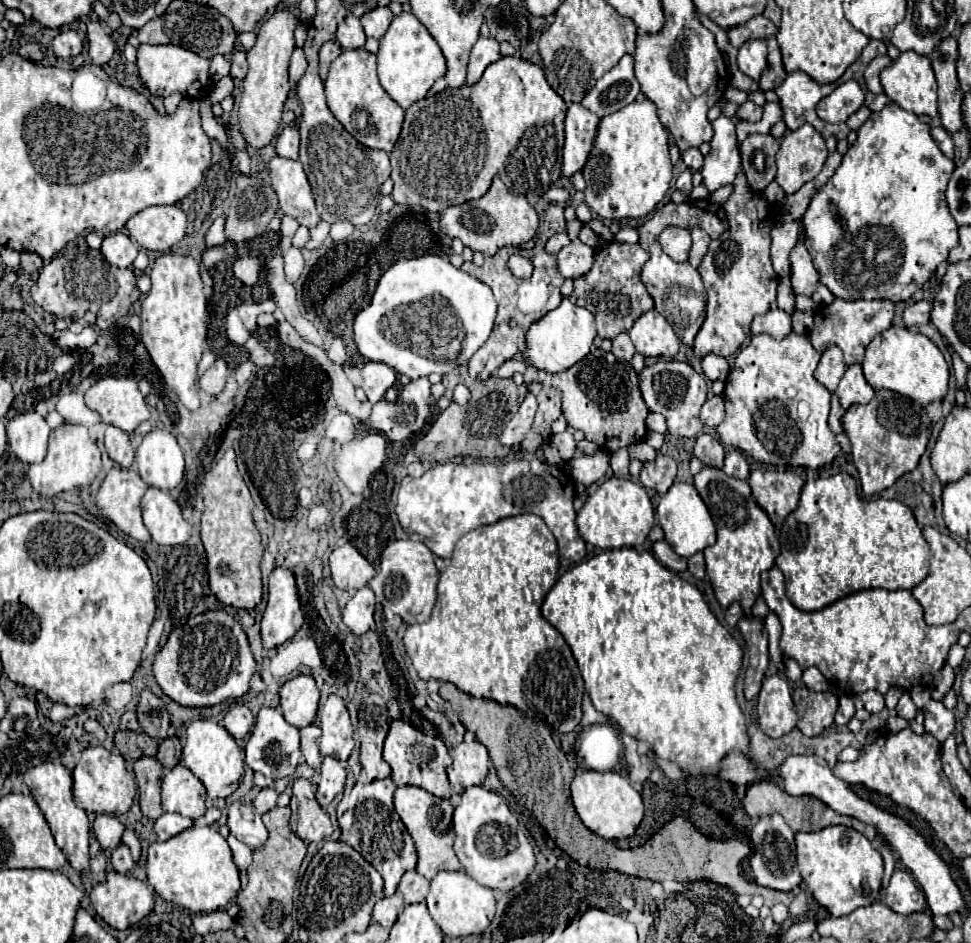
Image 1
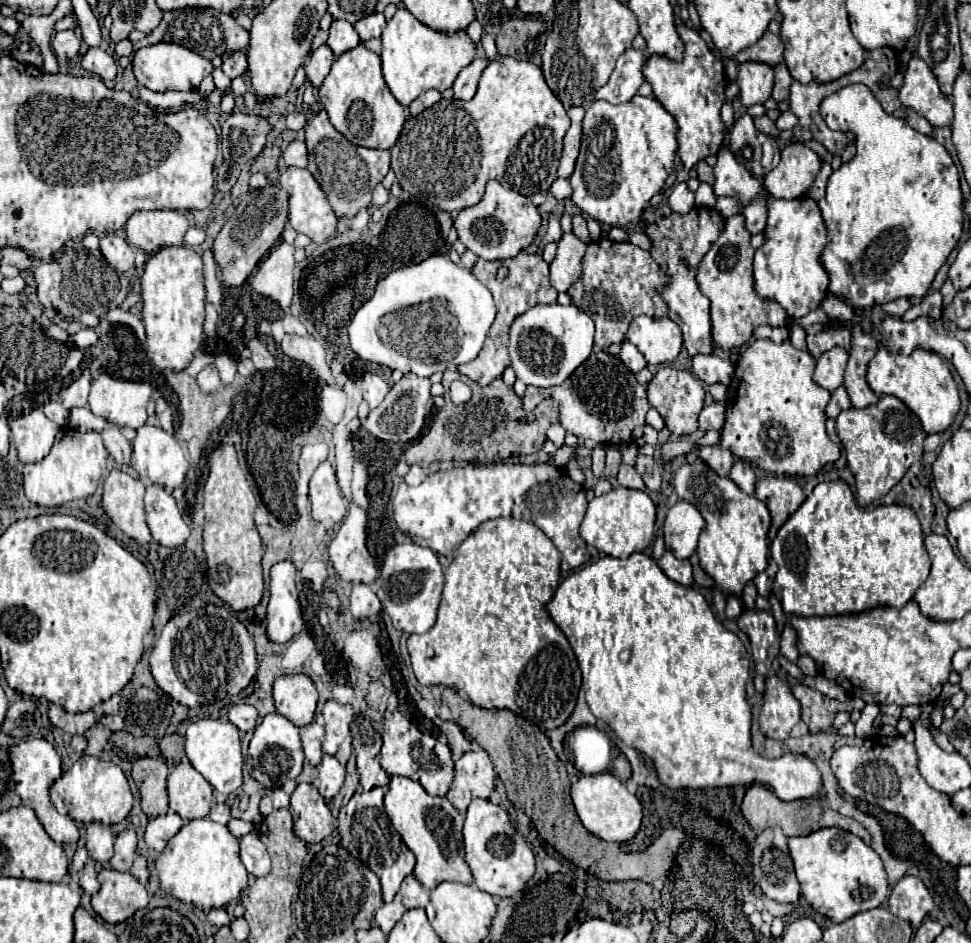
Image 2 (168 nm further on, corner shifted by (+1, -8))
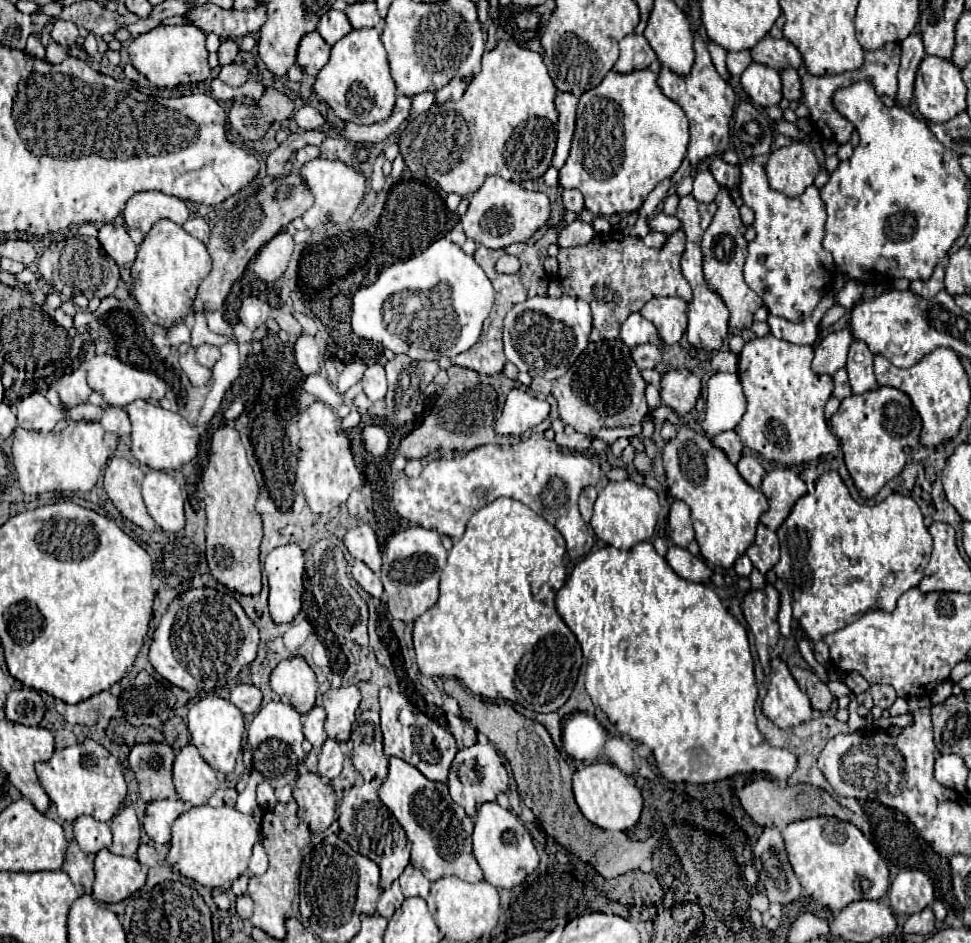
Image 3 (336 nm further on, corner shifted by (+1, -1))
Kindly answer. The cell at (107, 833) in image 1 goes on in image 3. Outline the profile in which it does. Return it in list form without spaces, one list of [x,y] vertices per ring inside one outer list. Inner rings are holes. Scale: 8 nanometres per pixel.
[[[77,817],[73,823],[73,837],[81,851],[99,853],[101,849],[111,845],[111,829],[109,823],[95,821],[93,817]]]

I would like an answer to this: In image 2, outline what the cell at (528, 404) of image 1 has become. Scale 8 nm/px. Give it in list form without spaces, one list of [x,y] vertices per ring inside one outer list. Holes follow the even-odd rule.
[[[591,354],[561,386],[535,388],[527,386],[523,396],[523,408],[533,410],[544,399],[544,396],[557,396],[561,406],[561,426],[579,436],[591,438],[595,442],[631,442],[633,430],[645,424],[645,414],[649,410],[645,388],[635,380],[635,374],[611,354]]]

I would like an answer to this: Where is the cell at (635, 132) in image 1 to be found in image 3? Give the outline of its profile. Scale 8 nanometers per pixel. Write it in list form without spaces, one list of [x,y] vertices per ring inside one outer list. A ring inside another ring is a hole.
[[[639,69],[631,73],[609,71],[597,87],[585,91],[579,99],[577,129],[571,143],[571,153],[565,165],[559,169],[559,185],[563,189],[579,189],[585,197],[585,207],[593,215],[629,215],[643,205],[659,181],[671,177],[679,169],[687,153],[687,143],[687,115],[677,103],[663,95],[657,85],[657,73],[651,69]]]

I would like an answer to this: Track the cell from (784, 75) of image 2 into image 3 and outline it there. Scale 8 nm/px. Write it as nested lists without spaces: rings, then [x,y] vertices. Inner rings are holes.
[[[785,69],[781,71],[781,81],[783,81],[783,95],[789,101],[801,101],[803,91],[801,91],[801,79],[795,69]]]

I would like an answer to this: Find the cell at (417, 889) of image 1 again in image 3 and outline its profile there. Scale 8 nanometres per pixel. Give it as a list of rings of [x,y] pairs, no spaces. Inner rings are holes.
[[[407,865],[407,869],[399,877],[401,891],[405,897],[427,897],[429,895],[429,879],[415,869],[413,865]]]

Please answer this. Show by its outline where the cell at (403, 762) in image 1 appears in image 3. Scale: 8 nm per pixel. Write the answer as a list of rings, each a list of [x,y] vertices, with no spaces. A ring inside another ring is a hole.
[[[383,687],[379,691],[379,705],[381,705],[381,731],[383,731],[383,747],[387,757],[399,757],[413,767],[417,767],[427,779],[431,781],[447,781],[447,773],[451,767],[451,761],[455,759],[457,745],[455,737],[443,729],[439,723],[431,721],[427,715],[423,715],[419,709],[415,709],[401,693],[391,691],[389,687]],[[399,713],[413,713],[413,719],[399,721]]]

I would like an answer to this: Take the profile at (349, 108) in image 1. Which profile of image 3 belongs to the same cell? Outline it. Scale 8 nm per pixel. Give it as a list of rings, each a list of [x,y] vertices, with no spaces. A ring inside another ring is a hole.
[[[353,29],[331,47],[331,59],[315,77],[315,93],[329,103],[333,113],[341,121],[353,123],[379,123],[391,115],[395,105],[395,83],[389,73],[387,51],[381,43],[381,35],[367,29]]]

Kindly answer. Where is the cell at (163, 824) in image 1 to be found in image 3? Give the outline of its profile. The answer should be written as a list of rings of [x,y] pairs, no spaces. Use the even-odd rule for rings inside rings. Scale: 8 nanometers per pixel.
[[[161,799],[147,805],[143,827],[145,833],[159,845],[171,841],[171,825],[185,811],[185,803],[181,799]]]

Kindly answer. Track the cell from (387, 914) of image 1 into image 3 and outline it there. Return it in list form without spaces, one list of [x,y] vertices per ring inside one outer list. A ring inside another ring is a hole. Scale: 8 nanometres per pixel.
[[[395,881],[389,889],[385,889],[383,891],[383,895],[379,897],[379,903],[377,903],[377,913],[381,915],[381,917],[385,917],[385,919],[389,919],[393,913],[395,913],[395,909],[399,909],[401,907],[401,903],[403,903],[403,893],[401,893],[401,889],[399,889],[399,883]]]

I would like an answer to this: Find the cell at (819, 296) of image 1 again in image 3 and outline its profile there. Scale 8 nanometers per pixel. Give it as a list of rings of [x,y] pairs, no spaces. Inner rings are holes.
[[[853,341],[847,359],[847,373],[853,393],[865,393],[877,389],[877,379],[873,375],[873,353],[863,341]]]

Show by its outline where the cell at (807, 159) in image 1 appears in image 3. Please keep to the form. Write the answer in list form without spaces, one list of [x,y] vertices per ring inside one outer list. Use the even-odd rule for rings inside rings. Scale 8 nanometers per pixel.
[[[791,143],[769,155],[765,173],[771,189],[787,197],[797,197],[813,185],[813,179],[819,173],[819,163],[805,143]]]

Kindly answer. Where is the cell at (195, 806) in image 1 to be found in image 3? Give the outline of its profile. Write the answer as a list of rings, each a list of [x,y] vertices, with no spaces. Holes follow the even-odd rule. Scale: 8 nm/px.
[[[191,743],[185,745],[175,757],[173,781],[179,797],[191,805],[205,805],[219,787],[215,769]]]

